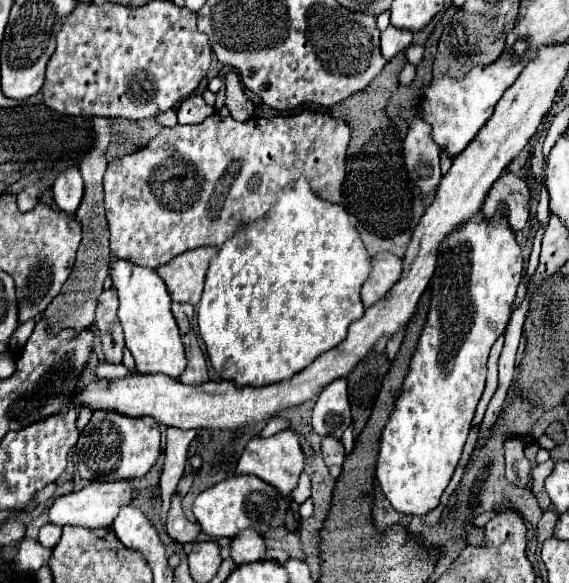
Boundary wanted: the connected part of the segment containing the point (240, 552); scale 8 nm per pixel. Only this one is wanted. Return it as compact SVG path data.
M242 532L234 536L232 542L232 560L236 564L246 564L246 562L256 562L266 558L266 544L264 538L254 534L254 532Z

